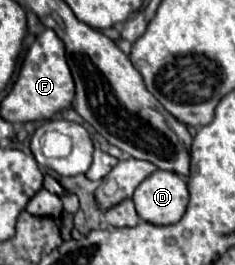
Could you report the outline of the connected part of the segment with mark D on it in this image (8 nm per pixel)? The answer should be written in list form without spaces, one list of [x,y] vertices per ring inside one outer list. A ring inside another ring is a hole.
[[[155,170],[133,192],[137,214],[153,224],[175,224],[185,214],[189,192],[183,176]]]

